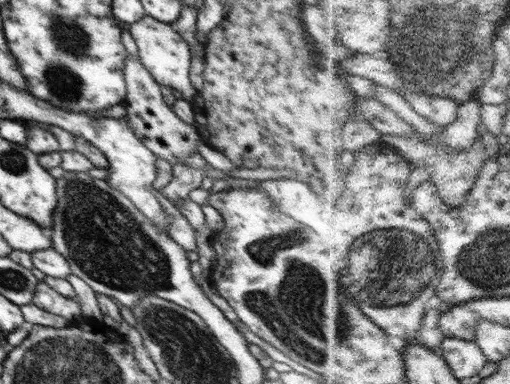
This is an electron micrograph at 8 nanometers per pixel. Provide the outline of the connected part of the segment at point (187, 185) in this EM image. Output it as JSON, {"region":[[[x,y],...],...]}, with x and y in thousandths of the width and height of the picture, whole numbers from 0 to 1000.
{"region":[[[347,427],[337,438],[337,469],[316,495],[320,510],[347,536],[359,521],[371,521],[371,500],[390,490],[402,448],[386,438]]]}

